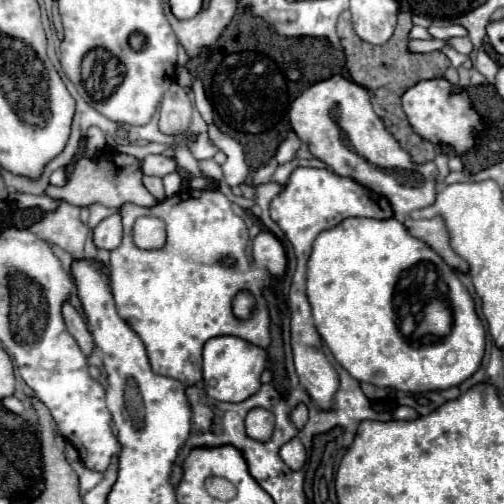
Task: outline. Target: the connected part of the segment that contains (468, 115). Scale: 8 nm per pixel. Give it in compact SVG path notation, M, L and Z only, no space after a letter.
M446 78L420 80L414 84L414 88L408 88L402 94L402 108L418 136L430 140L430 144L434 144L438 150L448 146L460 156L474 146L475 136L484 130L484 124L475 109L470 108L470 100L462 96L462 90L454 92L454 88L456 86Z

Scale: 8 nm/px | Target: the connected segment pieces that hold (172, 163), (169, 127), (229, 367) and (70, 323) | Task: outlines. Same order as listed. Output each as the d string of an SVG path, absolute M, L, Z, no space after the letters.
M156 154L156 156L146 156L142 160L142 170L148 176L166 176L166 174L174 172L176 168L178 168L178 162L172 156Z
M174 82L164 92L162 106L160 106L160 130L164 134L180 134L188 130L192 118L192 102L186 90Z
M216 336L210 338L204 346L202 374L204 366L206 366L206 392L210 398L220 402L242 402L260 388L260 374L266 366L266 350L236 336Z
M64 304L62 314L64 314L66 328L68 328L68 332L76 338L80 350L82 350L86 356L90 356L92 350L94 350L94 340L92 340L92 334L90 334L90 330L88 330L82 314L80 314L72 304Z

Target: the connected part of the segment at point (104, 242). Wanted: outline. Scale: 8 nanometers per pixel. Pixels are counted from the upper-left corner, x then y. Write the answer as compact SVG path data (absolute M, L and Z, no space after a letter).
M116 214L108 216L106 220L102 220L96 228L94 228L94 244L98 248L106 248L106 250L114 250L118 248L122 240L122 220Z

